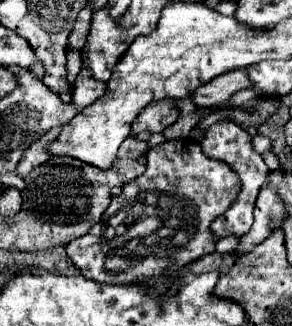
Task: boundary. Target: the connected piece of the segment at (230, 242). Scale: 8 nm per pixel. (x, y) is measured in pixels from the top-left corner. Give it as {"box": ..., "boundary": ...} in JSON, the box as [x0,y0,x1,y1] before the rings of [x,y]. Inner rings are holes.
{"box":[216,235,242,254],"boundary":[[[230,235],[228,237],[219,239],[216,242],[216,252],[223,254],[233,251],[241,238],[242,237],[234,237],[234,235]]]}

